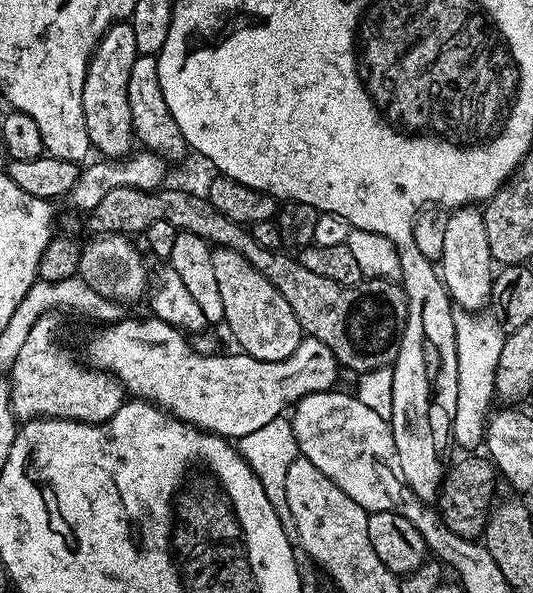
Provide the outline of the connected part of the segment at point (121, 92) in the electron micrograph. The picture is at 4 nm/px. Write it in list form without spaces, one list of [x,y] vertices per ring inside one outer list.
[[[129,21],[115,22],[102,34],[98,46],[90,56],[84,76],[84,124],[88,124],[91,147],[103,159],[117,160],[135,149],[136,139],[132,128],[132,112],[128,108],[128,76],[132,64],[138,59],[136,36]]]

